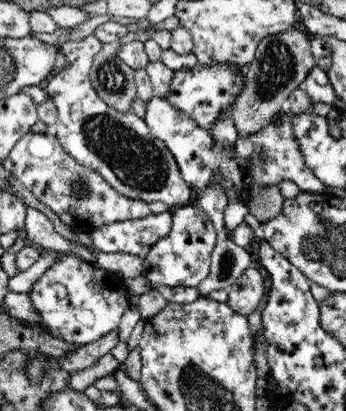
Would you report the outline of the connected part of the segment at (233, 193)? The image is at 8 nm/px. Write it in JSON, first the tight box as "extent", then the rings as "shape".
{"extent":[145,97,326,208],"shape":[[[156,97],[147,104],[145,118],[154,137],[166,144],[176,160],[180,176],[188,186],[189,194],[200,199],[204,190],[216,184],[226,194],[229,208],[246,206],[252,190],[268,190],[282,181],[296,183],[304,192],[324,194],[326,187],[318,180],[312,169],[308,168],[304,152],[300,152],[300,140],[296,136],[293,116],[289,111],[279,113],[274,121],[247,136],[239,134],[231,150],[224,150],[216,144],[210,128],[198,124],[188,113],[183,113],[167,99]]]}

